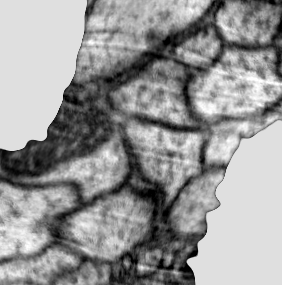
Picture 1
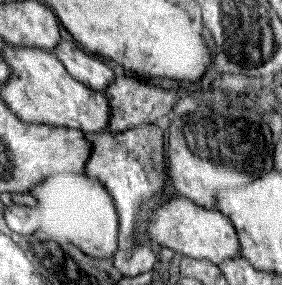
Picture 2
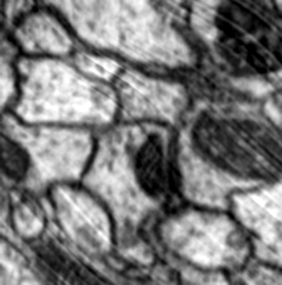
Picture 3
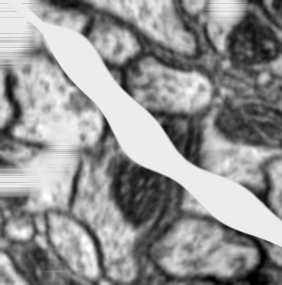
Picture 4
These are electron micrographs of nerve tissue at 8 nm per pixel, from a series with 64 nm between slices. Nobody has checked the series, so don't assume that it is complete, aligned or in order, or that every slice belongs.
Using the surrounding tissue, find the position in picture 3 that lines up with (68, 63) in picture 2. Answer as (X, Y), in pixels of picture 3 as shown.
(74, 63)

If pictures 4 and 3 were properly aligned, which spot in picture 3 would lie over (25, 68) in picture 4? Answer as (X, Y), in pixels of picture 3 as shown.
(35, 69)

